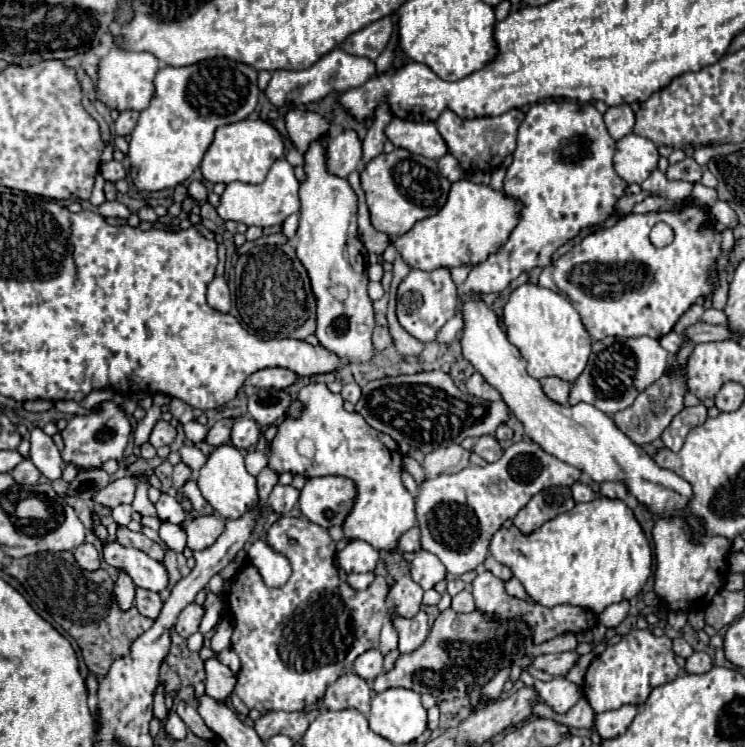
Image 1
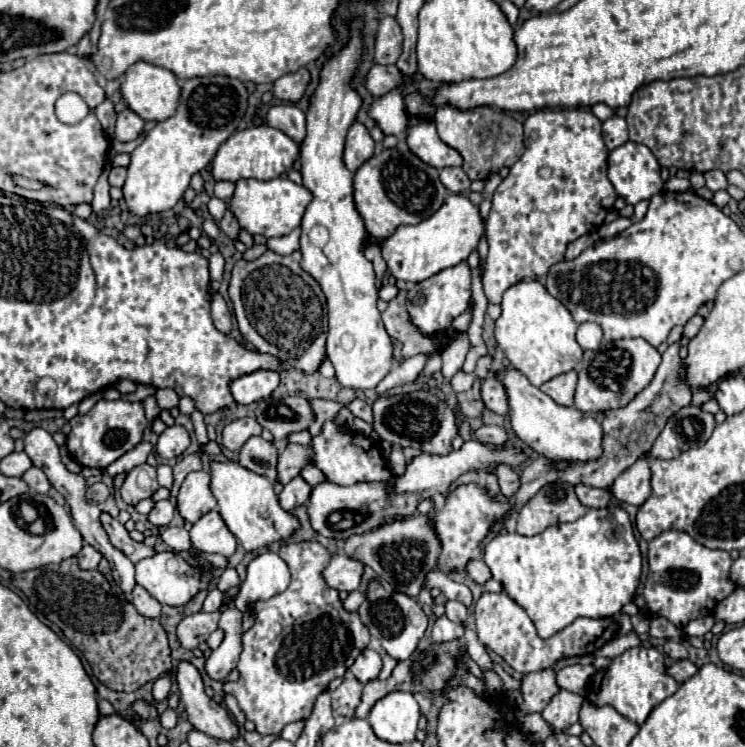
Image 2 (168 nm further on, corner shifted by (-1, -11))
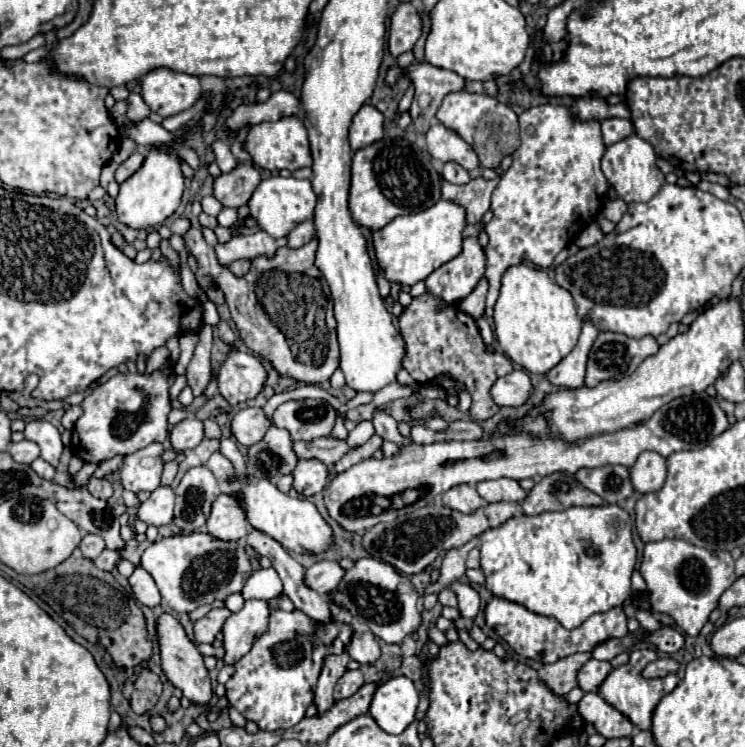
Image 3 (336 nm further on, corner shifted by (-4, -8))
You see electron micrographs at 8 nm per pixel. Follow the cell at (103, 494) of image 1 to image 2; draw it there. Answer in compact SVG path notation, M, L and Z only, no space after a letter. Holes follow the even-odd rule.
M141 464L141 466L135 466L131 472L127 472L127 478L119 488L119 492L127 504L135 506L139 500L149 498L157 488L159 484L157 484L155 468L149 464Z

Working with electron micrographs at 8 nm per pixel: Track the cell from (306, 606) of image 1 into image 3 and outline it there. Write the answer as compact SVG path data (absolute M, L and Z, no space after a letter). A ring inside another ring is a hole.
M272 609L268 617L268 629L254 641L250 653L246 653L234 667L236 673L226 683L226 697L232 707L236 707L248 721L254 721L262 731L276 731L276 729L290 729L304 719L308 705L314 701L314 687L324 667L326 657L342 655L354 635L354 627L330 619L328 623L314 625L314 622L302 611L282 611Z

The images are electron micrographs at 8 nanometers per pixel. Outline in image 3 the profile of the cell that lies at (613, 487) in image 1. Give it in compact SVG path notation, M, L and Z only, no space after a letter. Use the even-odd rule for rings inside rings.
M644 451L636 463L628 469L630 481L638 493L654 493L664 485L666 479L666 459L658 453Z

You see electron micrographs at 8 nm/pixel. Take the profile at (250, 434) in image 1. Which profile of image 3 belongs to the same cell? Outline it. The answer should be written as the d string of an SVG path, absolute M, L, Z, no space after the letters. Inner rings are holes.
M272 425L262 441L248 447L248 461L264 469L270 477L280 477L294 471L298 457L292 451L292 439L288 431Z

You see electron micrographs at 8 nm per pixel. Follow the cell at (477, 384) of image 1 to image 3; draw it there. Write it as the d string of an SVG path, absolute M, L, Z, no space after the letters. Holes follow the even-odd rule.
M512 371L500 379L490 389L490 395L498 407L520 407L528 399L532 383L526 371Z

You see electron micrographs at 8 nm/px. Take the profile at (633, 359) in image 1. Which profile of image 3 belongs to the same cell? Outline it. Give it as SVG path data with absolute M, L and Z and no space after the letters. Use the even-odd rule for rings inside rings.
M600 333L592 345L586 367L586 387L596 387L606 379L622 379L632 375L636 367L650 355L656 355L660 345L654 337L632 339L618 333Z

